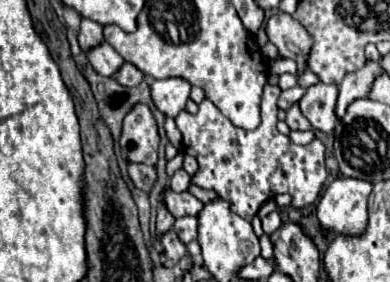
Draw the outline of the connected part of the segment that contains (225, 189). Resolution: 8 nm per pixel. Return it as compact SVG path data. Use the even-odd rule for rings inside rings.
M265 86L261 96L261 126L253 132L229 124L229 120L207 98L199 104L197 114L181 110L175 118L177 128L183 134L183 150L199 162L193 182L201 188L215 190L221 198L233 202L233 212L247 222L251 222L263 202L273 200L277 194L289 194L291 208L307 208L317 200L327 180L323 142L315 138L311 144L299 146L277 130L279 94L279 86Z

